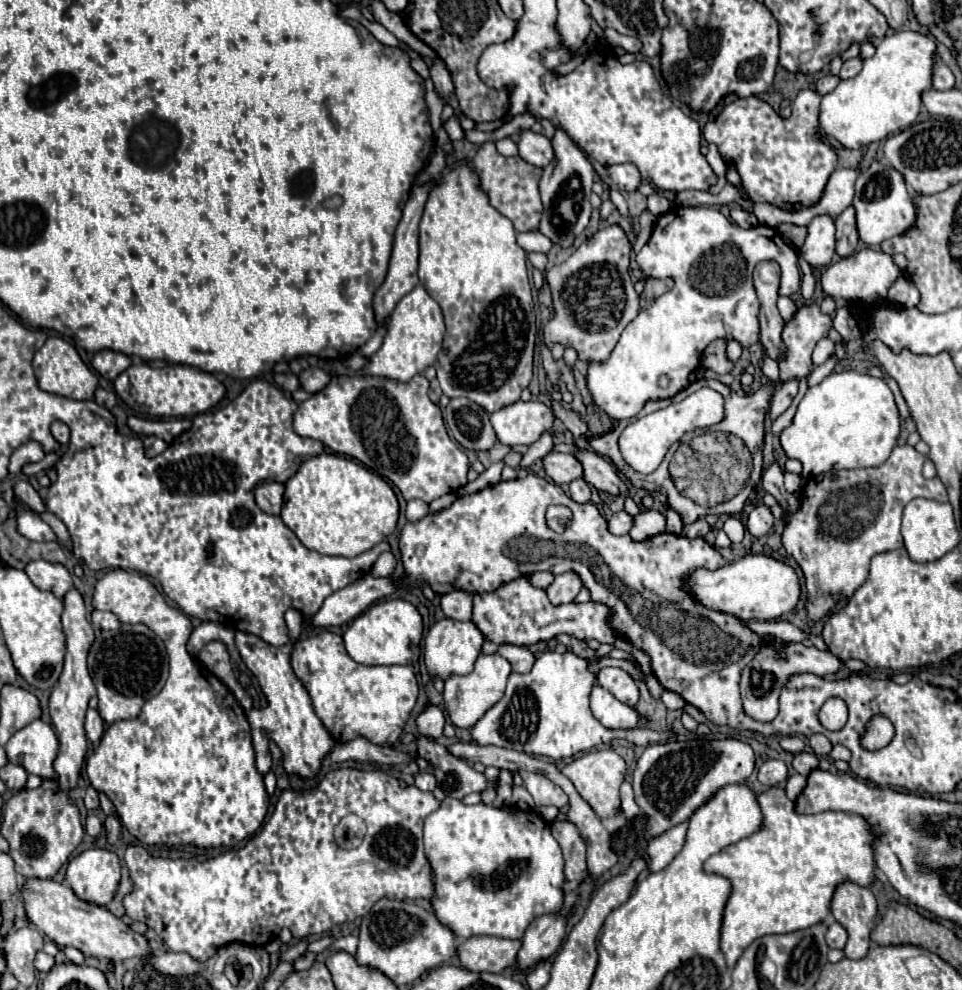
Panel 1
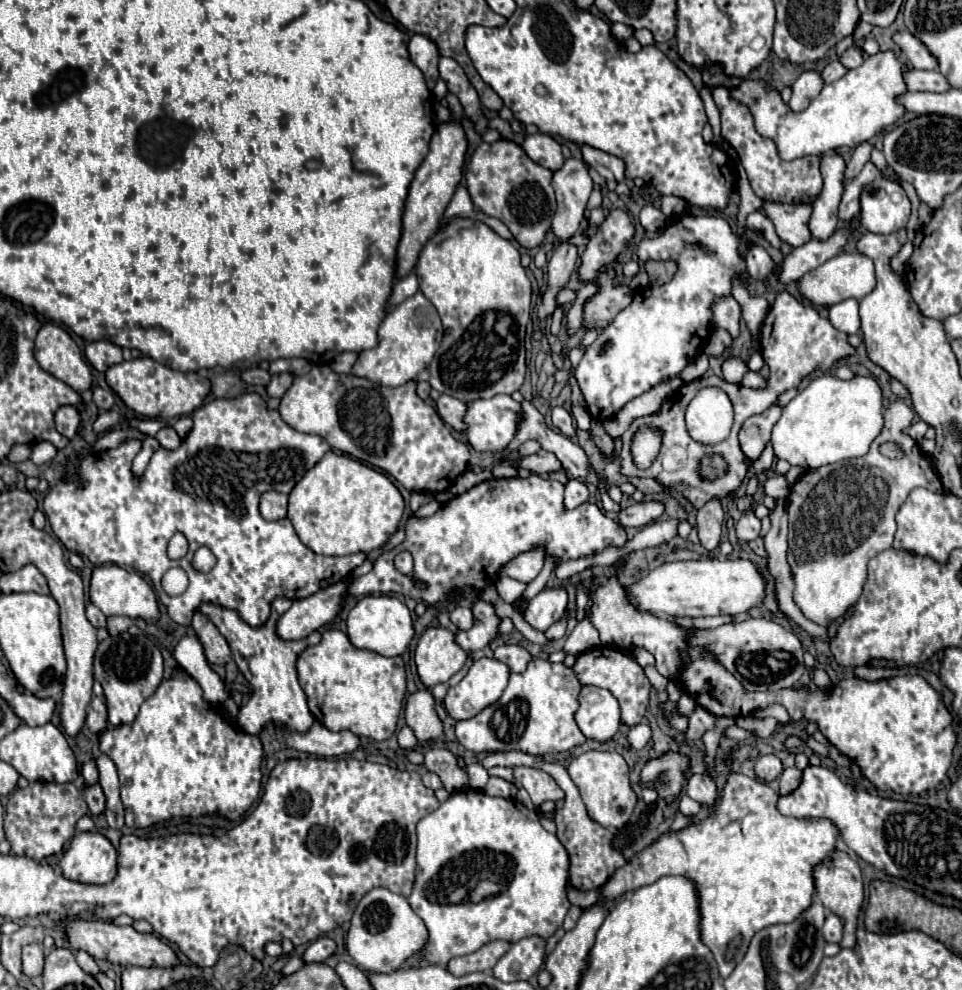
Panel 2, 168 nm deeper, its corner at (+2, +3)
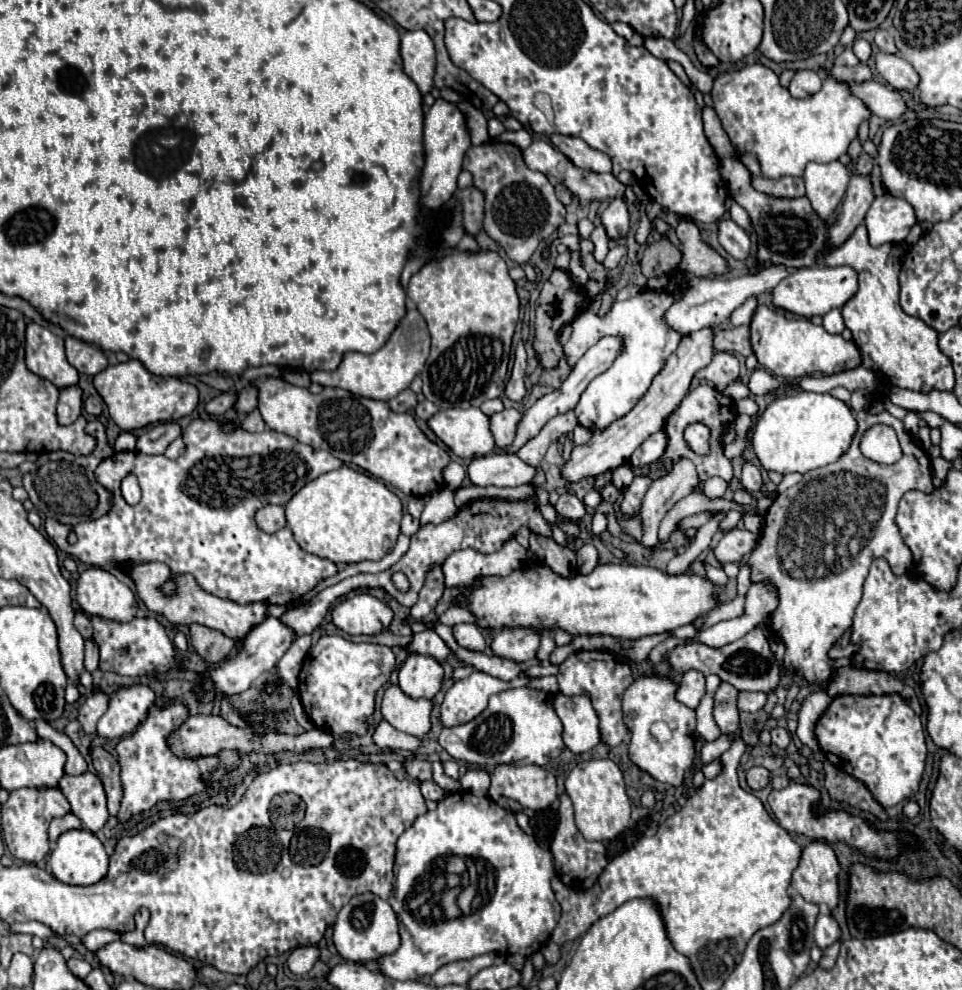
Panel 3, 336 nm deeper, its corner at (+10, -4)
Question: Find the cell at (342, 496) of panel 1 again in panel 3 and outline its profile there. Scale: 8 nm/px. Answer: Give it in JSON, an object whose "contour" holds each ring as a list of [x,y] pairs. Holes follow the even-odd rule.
{"contour":[[[347,465],[323,473],[297,491],[285,505],[287,527],[307,553],[333,563],[357,563],[381,559],[397,541],[401,523],[401,501],[381,481],[359,473]],[[387,543],[391,547],[387,547]]]}

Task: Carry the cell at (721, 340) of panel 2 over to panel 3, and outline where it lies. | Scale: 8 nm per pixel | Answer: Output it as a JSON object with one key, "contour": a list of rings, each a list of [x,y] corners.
{"contour":[[[749,325],[733,327],[733,329],[719,329],[713,337],[713,347],[715,351],[729,351],[729,353],[741,353],[741,355],[751,355],[751,341]]]}

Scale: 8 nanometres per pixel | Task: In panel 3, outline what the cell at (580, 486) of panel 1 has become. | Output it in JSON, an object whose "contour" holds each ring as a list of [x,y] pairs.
{"contour":[[[565,491],[565,493],[559,495],[559,501],[557,501],[555,509],[557,509],[559,515],[563,515],[563,517],[567,517],[571,521],[579,521],[585,515],[583,501],[577,499],[577,495],[569,493],[569,491]]]}

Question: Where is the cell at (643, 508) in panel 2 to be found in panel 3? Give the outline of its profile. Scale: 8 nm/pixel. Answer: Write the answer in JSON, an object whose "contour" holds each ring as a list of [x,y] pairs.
{"contour":[[[681,459],[667,475],[651,483],[651,487],[647,489],[643,497],[641,513],[639,513],[639,523],[643,529],[641,541],[645,547],[653,547],[657,543],[659,525],[665,513],[681,497],[693,493],[695,485],[697,485],[697,473],[695,473],[693,463],[687,459]]]}

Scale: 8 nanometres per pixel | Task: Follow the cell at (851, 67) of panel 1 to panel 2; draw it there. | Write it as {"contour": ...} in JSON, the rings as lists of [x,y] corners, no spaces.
{"contour":[[[851,46],[841,54],[841,64],[847,68],[857,68],[861,66],[861,62],[863,62],[863,52],[857,46]]]}

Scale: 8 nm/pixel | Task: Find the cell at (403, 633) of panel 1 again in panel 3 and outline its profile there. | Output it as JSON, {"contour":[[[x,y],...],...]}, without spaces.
{"contour":[[[357,593],[339,601],[331,615],[335,627],[347,635],[379,635],[389,631],[393,621],[391,607],[369,593]]]}

